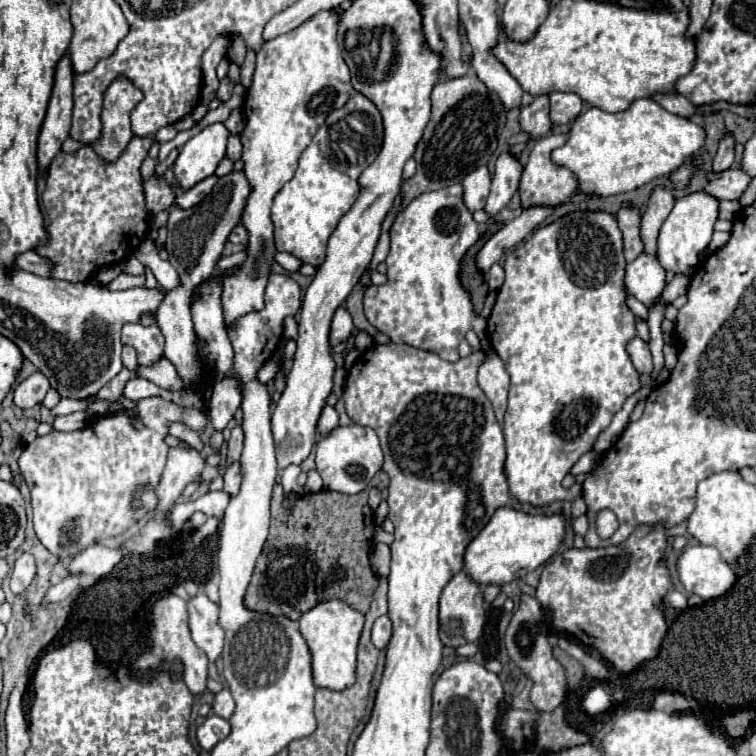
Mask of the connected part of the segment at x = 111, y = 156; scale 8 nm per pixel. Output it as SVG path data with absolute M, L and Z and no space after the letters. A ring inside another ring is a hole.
M116 78L108 90L104 92L104 104L102 104L102 132L100 132L100 138L96 138L96 142L90 142L90 144L84 144L80 140L74 140L74 138L66 138L64 144L62 144L62 150L68 152L68 154L76 154L80 148L84 146L92 146L92 150L98 154L100 160L104 162L116 162L120 158L120 154L128 148L128 142L134 138L134 132L132 132L132 126L130 126L130 114L132 110L138 106L138 102L144 98L142 90L132 86L132 80L128 78Z

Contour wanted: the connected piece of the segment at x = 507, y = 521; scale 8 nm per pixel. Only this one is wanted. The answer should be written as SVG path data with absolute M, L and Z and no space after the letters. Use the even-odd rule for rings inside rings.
M498 508L484 530L470 542L464 554L464 566L470 578L478 584L506 584L522 572L532 572L554 556L564 540L568 518L560 514L526 514L514 508Z

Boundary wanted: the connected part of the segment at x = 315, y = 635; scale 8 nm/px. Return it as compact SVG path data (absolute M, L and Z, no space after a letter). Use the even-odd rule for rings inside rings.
M340 600L320 602L300 618L300 632L306 638L308 648L312 652L312 672L314 672L314 684L318 688L344 690L354 684L356 648L362 634L362 626L364 626L364 614L352 610L352 606Z

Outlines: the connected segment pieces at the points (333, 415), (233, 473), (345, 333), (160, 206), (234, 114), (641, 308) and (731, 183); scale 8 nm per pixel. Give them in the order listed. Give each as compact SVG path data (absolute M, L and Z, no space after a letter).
M324 406L322 416L318 420L318 432L324 436L324 434L330 434L336 428L338 428L338 412L332 406Z
M232 462L232 466L228 466L228 470L222 472L224 476L224 490L234 496L240 488L240 482L242 482L242 474L240 474L240 462Z
M340 306L332 318L332 328L330 328L330 344L336 346L340 342L346 342L350 336L352 336L352 330L354 330L354 322L352 322L352 316L350 312Z
M154 176L146 182L144 196L146 196L146 206L150 214L168 210L170 204L174 202L174 192L168 188L168 184L164 180L156 180Z
M234 108L228 116L228 120L224 122L224 126L232 132L232 134L240 134L244 128L244 112L240 108Z
M628 294L628 306L640 320L644 320L644 322L648 320L648 308L642 302L638 302L634 296L630 296L630 294Z
M728 168L724 174L712 174L712 170L706 174L706 188L712 196L718 200L734 200L740 198L746 186L750 184L748 174L740 168Z

